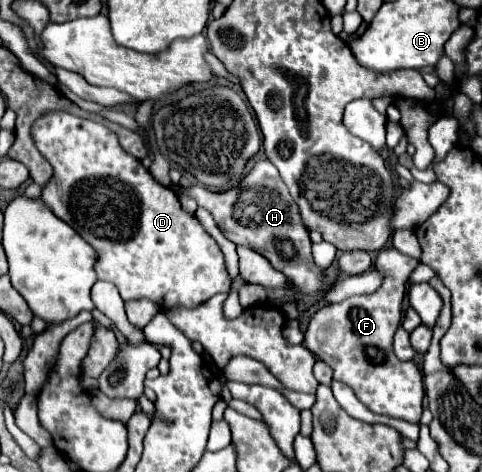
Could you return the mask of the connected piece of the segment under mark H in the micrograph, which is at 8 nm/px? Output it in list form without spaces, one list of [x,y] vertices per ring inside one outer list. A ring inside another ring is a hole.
[[[268,159],[256,161],[242,183],[228,191],[212,193],[202,185],[194,185],[188,189],[188,193],[198,201],[200,207],[208,207],[216,225],[232,243],[246,245],[264,255],[272,267],[282,271],[300,293],[316,295],[322,291],[324,269],[318,267],[312,259],[308,229],[302,223],[298,205],[290,197],[288,187]]]

